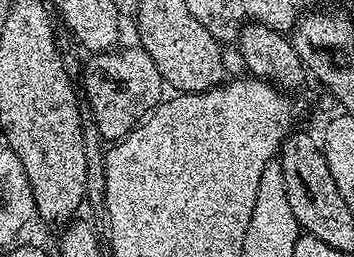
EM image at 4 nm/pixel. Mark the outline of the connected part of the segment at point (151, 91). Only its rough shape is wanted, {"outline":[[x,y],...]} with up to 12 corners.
{"outline":[[142,47],[94,53],[84,100],[106,142],[163,100]]}

